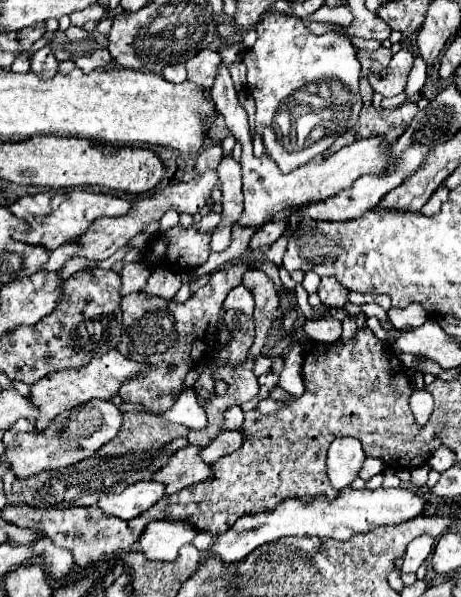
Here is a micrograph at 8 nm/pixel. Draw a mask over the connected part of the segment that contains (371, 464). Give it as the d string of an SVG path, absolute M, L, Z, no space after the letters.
M365 459L365 463L363 463L363 467L361 467L361 471L359 471L359 477L363 479L363 481L369 481L373 475L379 475L379 473L383 473L383 469L385 469L385 465L379 461L379 459Z

